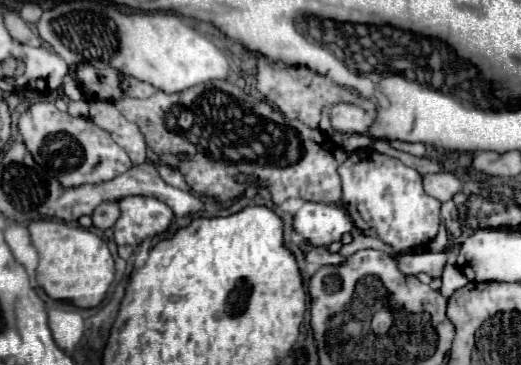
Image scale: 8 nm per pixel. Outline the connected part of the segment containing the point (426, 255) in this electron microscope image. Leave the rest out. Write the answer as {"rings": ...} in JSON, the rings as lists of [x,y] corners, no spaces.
{"rings":[[[424,251],[424,253],[406,253],[396,259],[398,269],[406,275],[418,275],[418,273],[428,273],[430,277],[442,277],[442,271],[448,263],[446,253],[434,253],[434,251]]]}

